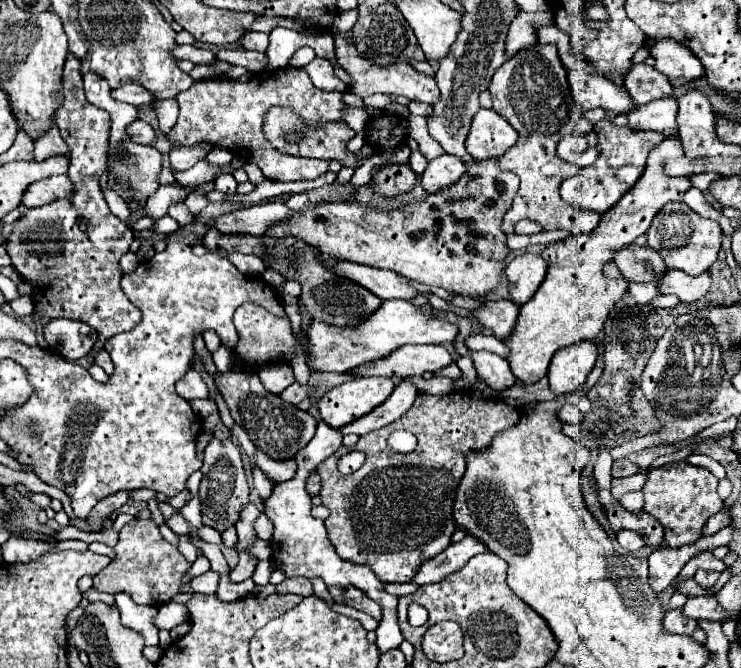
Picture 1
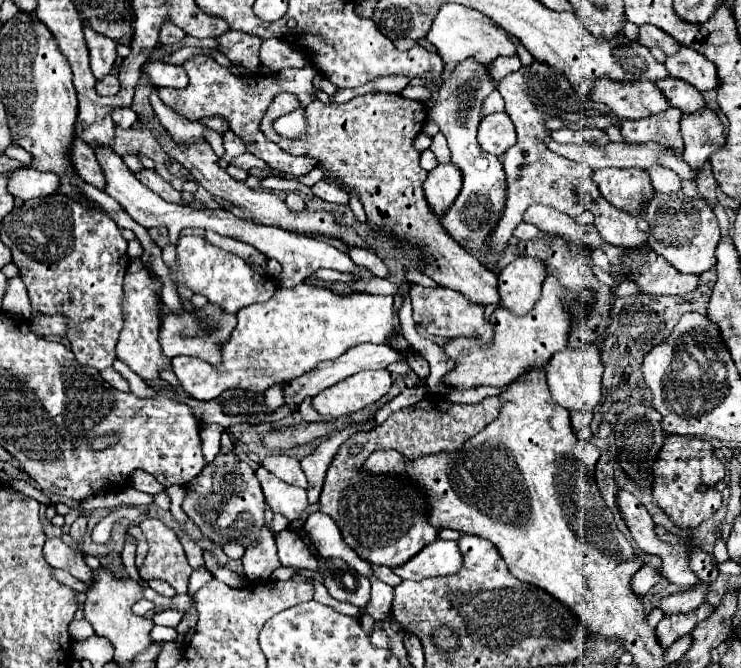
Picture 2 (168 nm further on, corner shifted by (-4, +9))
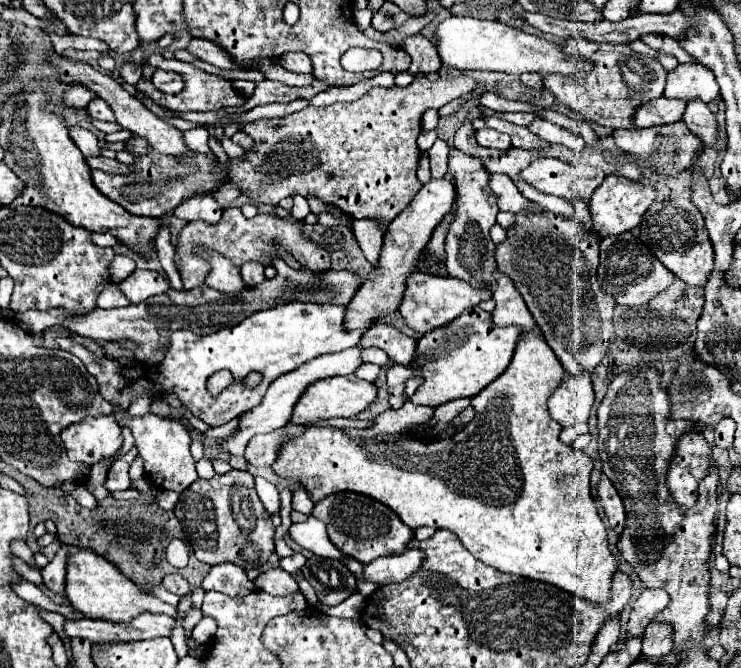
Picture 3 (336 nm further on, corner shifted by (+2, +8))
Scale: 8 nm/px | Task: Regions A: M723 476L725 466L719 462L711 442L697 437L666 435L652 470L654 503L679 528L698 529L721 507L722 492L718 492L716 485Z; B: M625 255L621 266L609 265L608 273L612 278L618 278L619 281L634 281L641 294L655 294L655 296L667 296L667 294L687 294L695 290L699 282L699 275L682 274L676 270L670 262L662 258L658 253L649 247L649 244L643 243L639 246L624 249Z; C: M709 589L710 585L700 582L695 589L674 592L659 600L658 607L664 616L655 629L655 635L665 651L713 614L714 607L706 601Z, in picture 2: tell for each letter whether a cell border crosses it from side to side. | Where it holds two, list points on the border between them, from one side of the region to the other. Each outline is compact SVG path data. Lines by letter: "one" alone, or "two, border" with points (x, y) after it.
A: one
B: one
C: two, border (706, 601), (691, 611), (664, 615)

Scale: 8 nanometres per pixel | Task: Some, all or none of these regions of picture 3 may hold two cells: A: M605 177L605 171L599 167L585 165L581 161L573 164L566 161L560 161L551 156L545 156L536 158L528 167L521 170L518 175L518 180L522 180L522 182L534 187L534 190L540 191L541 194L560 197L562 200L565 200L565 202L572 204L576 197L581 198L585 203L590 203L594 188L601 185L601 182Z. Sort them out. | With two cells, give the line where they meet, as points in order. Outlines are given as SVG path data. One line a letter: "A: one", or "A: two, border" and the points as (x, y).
A: one

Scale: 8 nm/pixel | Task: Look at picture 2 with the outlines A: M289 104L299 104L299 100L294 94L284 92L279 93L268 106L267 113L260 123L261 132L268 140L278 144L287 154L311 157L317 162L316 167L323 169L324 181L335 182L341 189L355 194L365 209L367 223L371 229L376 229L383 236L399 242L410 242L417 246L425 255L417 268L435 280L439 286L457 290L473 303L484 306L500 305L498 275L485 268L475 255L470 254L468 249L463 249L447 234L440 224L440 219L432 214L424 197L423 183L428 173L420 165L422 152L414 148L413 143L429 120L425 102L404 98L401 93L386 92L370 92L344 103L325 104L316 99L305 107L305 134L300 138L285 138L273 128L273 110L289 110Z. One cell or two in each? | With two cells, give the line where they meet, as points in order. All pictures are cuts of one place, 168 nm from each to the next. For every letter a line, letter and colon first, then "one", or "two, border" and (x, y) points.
A: one

